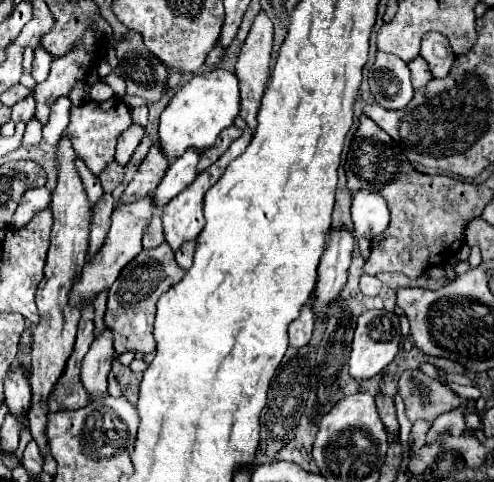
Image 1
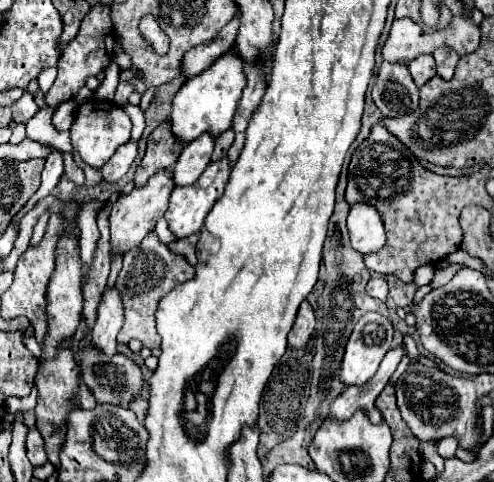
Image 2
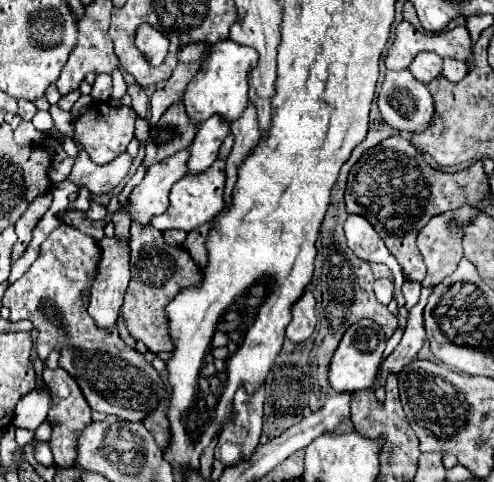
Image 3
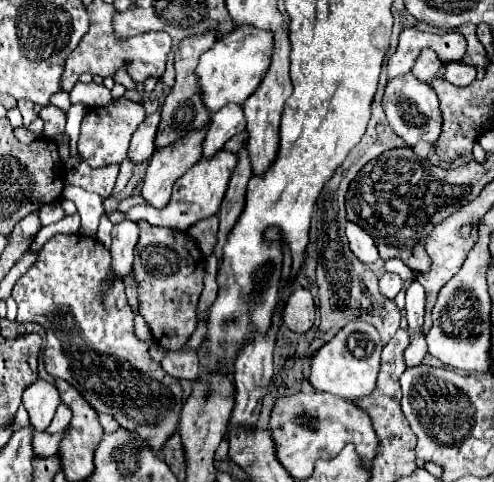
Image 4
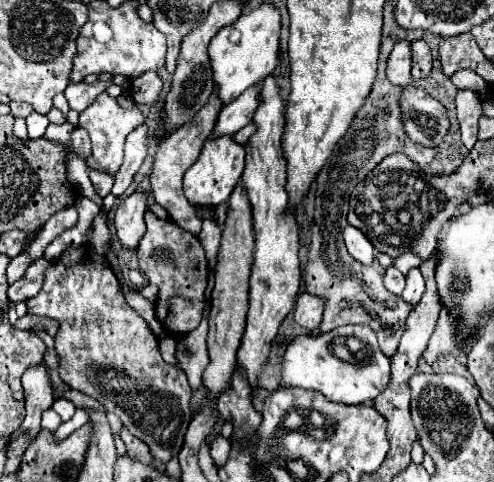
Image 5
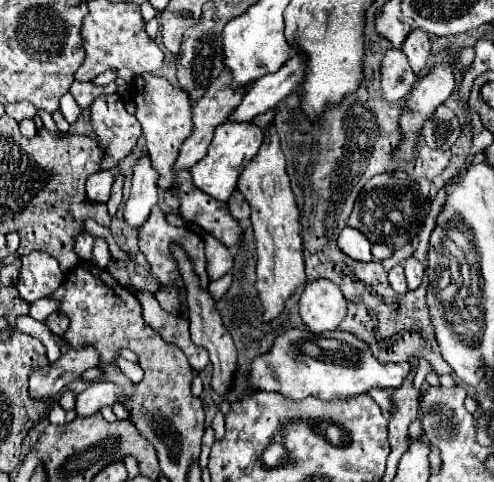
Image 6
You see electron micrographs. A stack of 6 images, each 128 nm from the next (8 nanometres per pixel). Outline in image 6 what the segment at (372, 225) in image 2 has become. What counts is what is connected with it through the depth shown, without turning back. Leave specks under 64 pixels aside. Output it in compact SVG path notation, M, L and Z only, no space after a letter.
M346 226L346 228L340 232L340 236L338 236L338 248L340 248L346 256L350 256L350 258L354 258L354 260L360 260L360 262L370 262L370 260L372 260L370 246L372 246L372 244L370 244L358 230L354 230L354 228L350 228L350 226Z

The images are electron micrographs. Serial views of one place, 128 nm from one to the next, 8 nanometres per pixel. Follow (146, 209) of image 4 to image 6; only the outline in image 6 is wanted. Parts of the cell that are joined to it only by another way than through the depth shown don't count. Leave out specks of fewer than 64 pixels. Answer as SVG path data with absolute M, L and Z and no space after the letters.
M228 120L228 122L220 124L214 132L214 140L208 148L208 154L190 168L196 188L200 188L202 192L210 194L216 200L228 200L230 194L236 190L242 170L258 154L262 140L264 140L264 130L260 126L256 126L252 120L244 122L244 124L236 124L236 120Z

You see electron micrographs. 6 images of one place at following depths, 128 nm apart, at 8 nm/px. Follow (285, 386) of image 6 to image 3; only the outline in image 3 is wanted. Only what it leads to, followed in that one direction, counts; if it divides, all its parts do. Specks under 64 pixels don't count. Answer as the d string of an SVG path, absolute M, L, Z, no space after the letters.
M360 320L356 324L352 324L346 330L346 334L342 336L342 340L340 340L336 352L332 354L330 364L328 364L328 382L330 382L332 390L354 392L354 390L372 388L378 364L380 364L382 354L384 354L384 346L386 346L386 338L376 322Z

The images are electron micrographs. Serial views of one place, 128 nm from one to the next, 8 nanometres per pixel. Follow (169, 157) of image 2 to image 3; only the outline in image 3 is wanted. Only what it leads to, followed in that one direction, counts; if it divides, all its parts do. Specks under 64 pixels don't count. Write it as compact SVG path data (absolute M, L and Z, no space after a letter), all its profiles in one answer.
M184 100L172 104L158 120L158 124L150 130L144 164L150 166L176 154L182 148L188 148L194 136L196 136L196 124L188 120L188 112L184 112Z

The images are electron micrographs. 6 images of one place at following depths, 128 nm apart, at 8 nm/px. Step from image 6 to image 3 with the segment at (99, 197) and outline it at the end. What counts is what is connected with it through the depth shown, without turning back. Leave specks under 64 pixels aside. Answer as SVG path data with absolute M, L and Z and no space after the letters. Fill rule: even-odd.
M51 105L49 113L54 121L54 126L62 135L75 139L74 119L70 112L61 110L57 105ZM78 140L74 142L78 146L78 156L76 156L76 164L72 168L72 174L66 180L74 182L78 188L84 186L92 194L108 194L128 176L132 158L126 152L120 154L116 160L112 160L104 166L98 166L88 158L82 144Z

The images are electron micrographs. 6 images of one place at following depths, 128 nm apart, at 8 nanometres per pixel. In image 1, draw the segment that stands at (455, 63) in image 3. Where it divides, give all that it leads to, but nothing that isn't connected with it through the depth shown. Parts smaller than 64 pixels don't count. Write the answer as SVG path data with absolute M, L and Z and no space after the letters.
M430 32L424 36L420 56L430 64L430 72L434 78L448 76L450 66L456 60L456 54L452 52L448 40L438 32Z

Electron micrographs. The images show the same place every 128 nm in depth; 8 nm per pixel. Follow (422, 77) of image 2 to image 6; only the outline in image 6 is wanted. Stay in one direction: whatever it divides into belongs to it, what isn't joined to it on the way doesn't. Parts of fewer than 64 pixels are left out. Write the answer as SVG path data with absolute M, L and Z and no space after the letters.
M420 28L412 30L402 46L402 52L408 56L408 62L412 66L412 70L416 74L420 74L422 70L426 70L428 66L428 60L430 60L430 40L428 40L428 34Z

